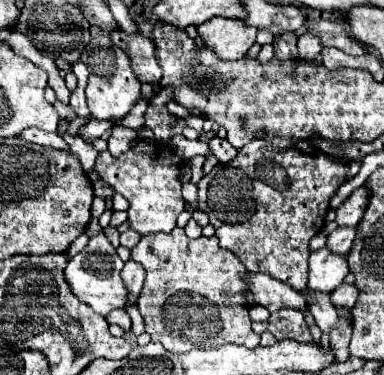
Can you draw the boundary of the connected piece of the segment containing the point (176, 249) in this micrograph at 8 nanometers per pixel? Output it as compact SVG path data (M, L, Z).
M175 228L169 234L149 234L143 236L135 248L131 248L131 260L139 262L147 272L137 308L145 320L145 332L153 342L161 342L169 352L187 352L193 348L205 350L229 342L237 342L247 348L259 346L259 334L251 330L249 304L245 300L247 286L243 282L243 276L247 274L247 270L237 260L237 256L219 246L217 236L199 236L193 240L185 236L183 228Z

